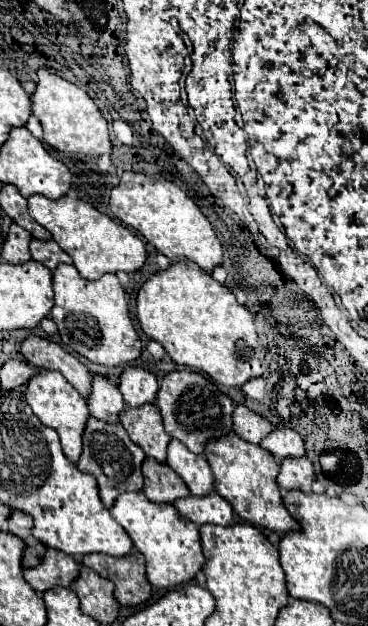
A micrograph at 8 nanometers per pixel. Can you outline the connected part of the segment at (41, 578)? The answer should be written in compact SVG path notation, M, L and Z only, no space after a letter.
M49 549L43 563L35 569L25 569L23 575L37 593L45 593L53 587L71 587L79 577L79 563L61 551Z

